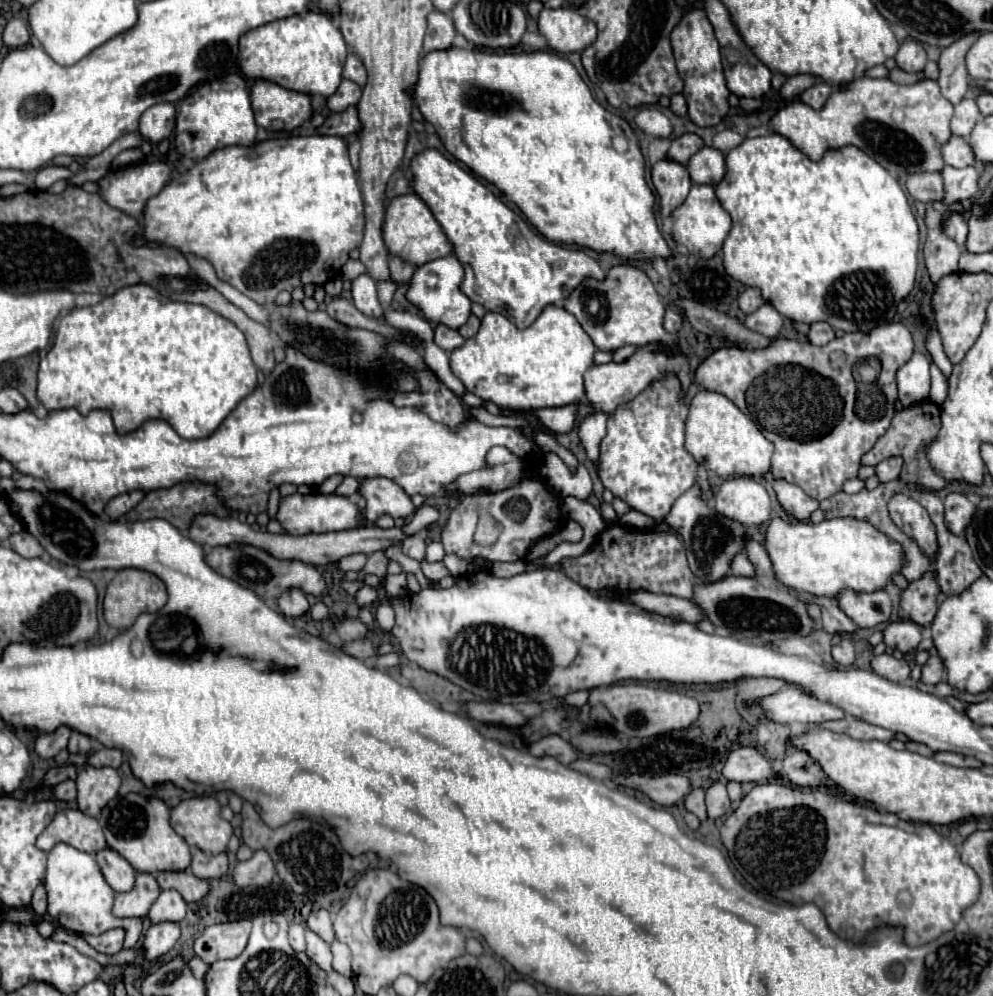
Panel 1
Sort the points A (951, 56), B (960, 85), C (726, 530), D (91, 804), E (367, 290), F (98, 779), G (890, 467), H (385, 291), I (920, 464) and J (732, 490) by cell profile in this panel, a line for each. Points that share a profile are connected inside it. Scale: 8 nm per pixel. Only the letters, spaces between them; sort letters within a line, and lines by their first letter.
A B
C
D F
E
G
H
I
J

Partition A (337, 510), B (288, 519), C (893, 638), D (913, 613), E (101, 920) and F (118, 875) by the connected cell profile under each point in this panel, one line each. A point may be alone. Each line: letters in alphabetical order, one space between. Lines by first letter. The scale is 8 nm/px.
A B
C
D
E
F

